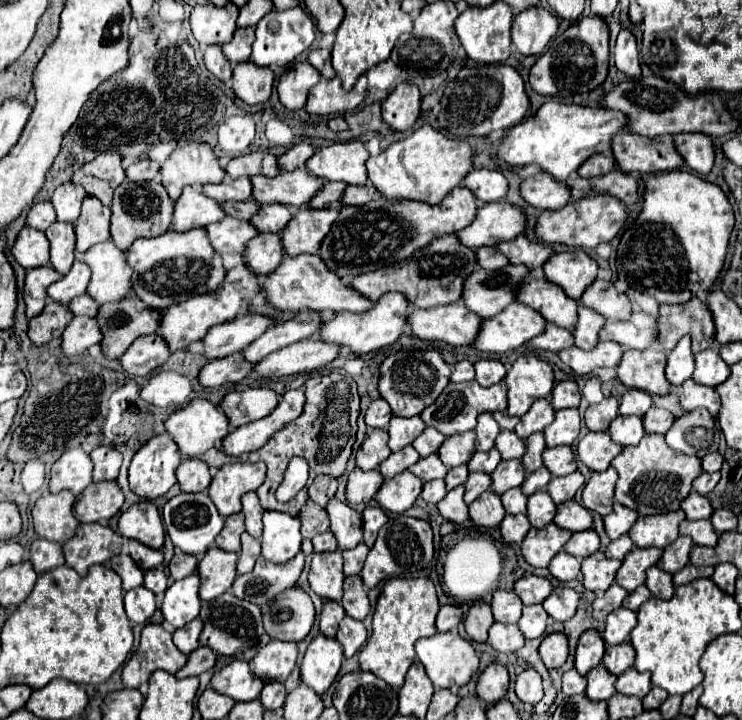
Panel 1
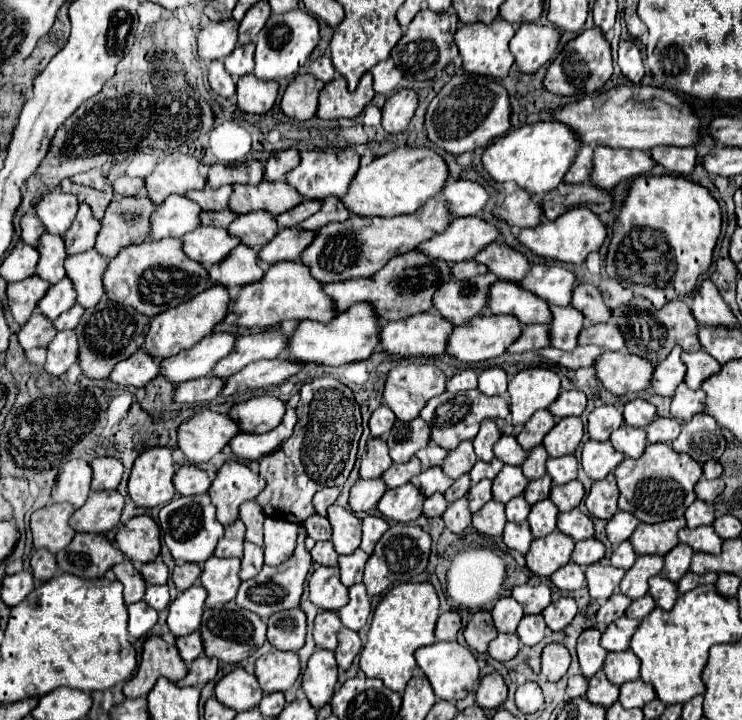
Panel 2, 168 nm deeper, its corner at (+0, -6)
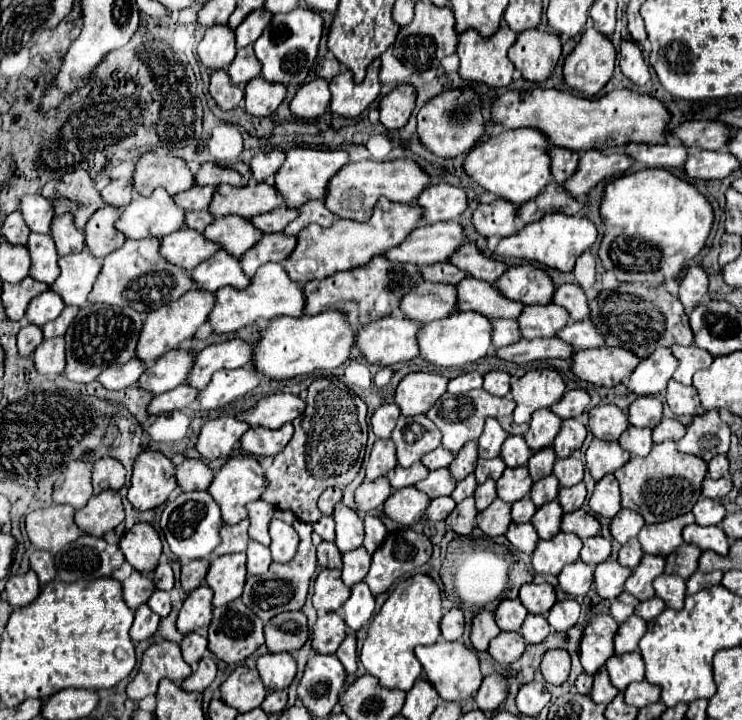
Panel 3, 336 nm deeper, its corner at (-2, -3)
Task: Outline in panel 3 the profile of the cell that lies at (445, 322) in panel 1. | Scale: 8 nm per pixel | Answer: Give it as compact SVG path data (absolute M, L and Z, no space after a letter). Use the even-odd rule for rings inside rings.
M388 315L382 317L378 321L372 321L370 325L364 325L362 329L356 331L354 337L354 345L358 347L360 355L372 363L372 365L394 365L400 361L410 361L414 357L418 357L418 343L414 341L414 333L418 333L418 323L414 321L406 321L404 317L396 317L396 315Z

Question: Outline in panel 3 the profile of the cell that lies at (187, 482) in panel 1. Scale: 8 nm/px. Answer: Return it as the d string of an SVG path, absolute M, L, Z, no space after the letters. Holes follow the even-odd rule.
M184 459L176 467L176 481L182 491L202 491L208 489L214 475L202 459Z

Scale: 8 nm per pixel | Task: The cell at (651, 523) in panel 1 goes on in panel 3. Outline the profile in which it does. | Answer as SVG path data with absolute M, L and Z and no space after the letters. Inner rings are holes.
M686 513L666 523L656 523L656 525L646 523L638 533L638 541L642 543L644 553L668 557L674 549L678 549L684 543L682 529L690 523L694 523L692 513Z

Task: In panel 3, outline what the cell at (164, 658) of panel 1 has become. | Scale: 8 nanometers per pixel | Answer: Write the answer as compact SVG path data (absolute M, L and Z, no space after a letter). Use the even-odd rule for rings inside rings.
M158 641L150 645L138 667L136 677L130 681L126 693L130 699L140 701L146 695L154 695L160 679L170 679L174 683L190 677L190 665L180 655L180 645L172 641Z

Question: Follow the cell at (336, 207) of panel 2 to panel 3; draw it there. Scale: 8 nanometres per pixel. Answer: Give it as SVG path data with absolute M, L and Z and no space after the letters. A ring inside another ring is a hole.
M314 199L314 201L306 201L306 205L300 207L298 217L286 225L286 229L282 231L284 235L296 235L302 227L310 225L310 223L318 223L320 227L330 227L332 221L336 217L326 209L324 199Z

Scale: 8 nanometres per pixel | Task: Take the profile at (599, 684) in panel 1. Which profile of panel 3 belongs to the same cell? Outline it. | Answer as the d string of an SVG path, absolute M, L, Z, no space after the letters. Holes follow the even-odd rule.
M606 667L598 669L598 673L594 675L594 687L592 687L592 693L590 693L592 701L594 701L594 703L610 703L616 695L618 695L618 691L616 691L614 685L610 683Z

